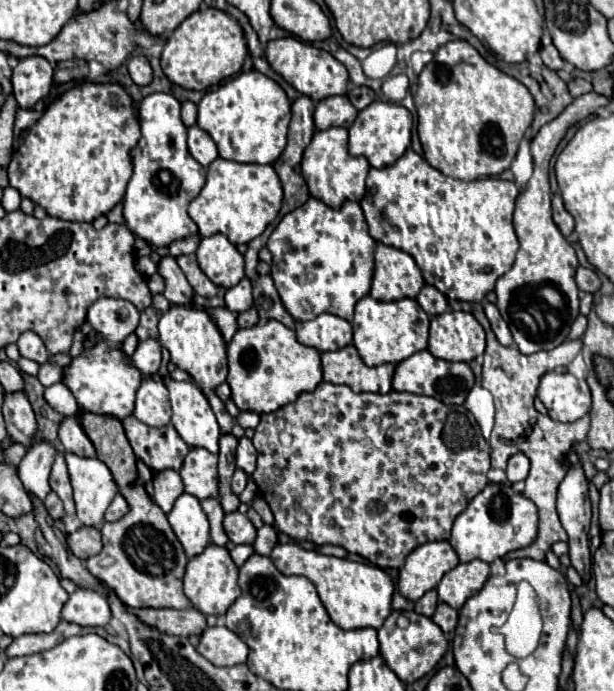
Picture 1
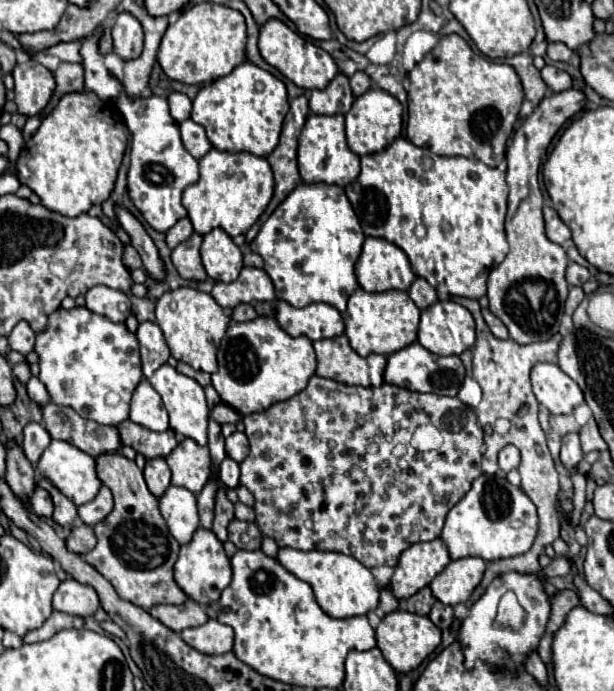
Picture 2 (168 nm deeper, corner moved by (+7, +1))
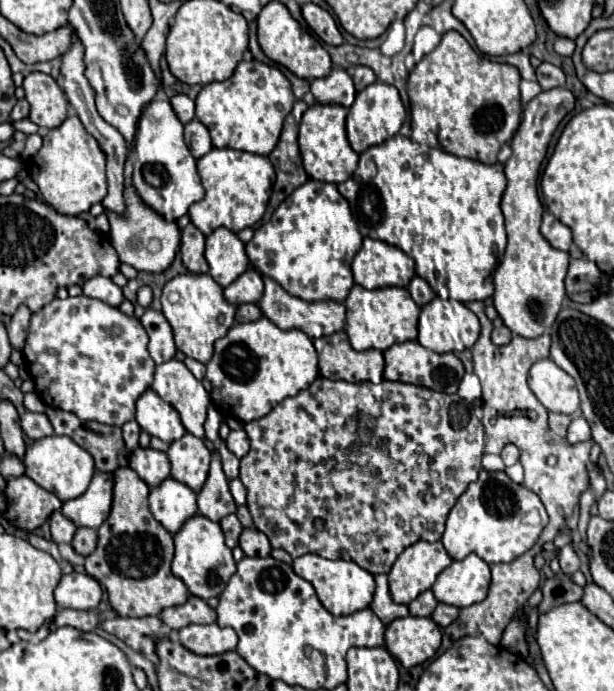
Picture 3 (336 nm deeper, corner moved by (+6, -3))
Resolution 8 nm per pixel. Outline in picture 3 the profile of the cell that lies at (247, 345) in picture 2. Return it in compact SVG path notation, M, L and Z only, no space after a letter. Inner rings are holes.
M262 316L262 318L256 320L256 322L234 324L234 326L228 330L228 334L214 344L214 356L212 356L212 360L208 362L206 368L208 368L206 378L208 378L210 384L212 384L212 402L214 402L214 406L216 406L218 410L222 410L226 416L234 416L234 418L238 418L240 422L246 424L246 422L252 422L252 420L256 420L256 418L266 416L266 414L268 414L276 404L280 404L284 398L296 396L300 390L306 390L306 388L316 380L316 376L318 376L318 356L316 356L316 352L314 352L312 340L310 340L302 330L280 330L276 324L272 324L270 320L266 320L266 316Z

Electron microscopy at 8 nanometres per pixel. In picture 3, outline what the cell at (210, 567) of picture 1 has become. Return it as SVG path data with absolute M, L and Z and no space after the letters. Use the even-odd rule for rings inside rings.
M196 514L174 536L174 544L176 544L176 556L172 560L174 576L178 576L188 586L190 594L194 594L202 600L220 596L222 590L226 588L228 580L236 572L236 562L232 558L232 550L224 542L220 524Z

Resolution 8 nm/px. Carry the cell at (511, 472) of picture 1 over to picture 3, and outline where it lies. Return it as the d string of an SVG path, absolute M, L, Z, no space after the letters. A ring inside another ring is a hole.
M508 444L508 446L504 446L504 450L502 450L502 460L504 460L504 464L506 466L512 466L512 464L516 464L518 462L518 458L520 458L520 452L518 452L518 448L514 446L514 444Z

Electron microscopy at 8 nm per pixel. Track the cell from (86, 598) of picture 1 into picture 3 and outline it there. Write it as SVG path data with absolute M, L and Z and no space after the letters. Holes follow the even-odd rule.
M72 572L62 576L58 588L54 590L54 598L58 608L96 610L102 598L102 588L92 576Z

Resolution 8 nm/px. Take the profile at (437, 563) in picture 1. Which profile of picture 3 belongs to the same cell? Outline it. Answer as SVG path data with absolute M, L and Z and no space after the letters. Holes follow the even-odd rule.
M416 542L408 546L394 562L388 584L396 604L408 604L424 590L432 588L436 576L452 564L440 542Z

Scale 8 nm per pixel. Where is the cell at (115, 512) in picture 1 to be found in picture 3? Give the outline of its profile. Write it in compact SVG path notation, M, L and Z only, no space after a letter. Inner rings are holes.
M96 474L88 490L74 500L62 504L62 512L76 526L98 528L110 514L112 506L112 474Z

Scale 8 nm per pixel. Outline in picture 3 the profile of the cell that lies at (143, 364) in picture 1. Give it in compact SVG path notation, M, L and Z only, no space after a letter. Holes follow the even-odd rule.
M146 310L144 316L140 318L150 342L148 342L148 352L152 356L152 360L158 364L172 360L176 354L176 346L174 346L174 338L172 338L172 328L168 324L168 320L164 318L162 312L156 310Z

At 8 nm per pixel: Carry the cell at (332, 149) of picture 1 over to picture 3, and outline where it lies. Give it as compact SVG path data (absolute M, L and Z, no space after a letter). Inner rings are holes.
M312 104L300 122L300 154L304 162L304 170L312 180L318 182L330 182L340 184L342 180L348 180L354 174L354 168L358 168L358 154L350 148L346 138L346 114L348 110L344 106L324 106L324 104Z

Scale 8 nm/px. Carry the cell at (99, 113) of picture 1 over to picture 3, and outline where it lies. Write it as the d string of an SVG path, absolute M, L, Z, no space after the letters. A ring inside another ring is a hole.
M68 116L58 128L52 128L48 134L44 134L44 144L26 162L26 170L38 184L44 202L58 214L76 216L88 212L106 196L106 154L102 152L98 140L86 132L78 116Z

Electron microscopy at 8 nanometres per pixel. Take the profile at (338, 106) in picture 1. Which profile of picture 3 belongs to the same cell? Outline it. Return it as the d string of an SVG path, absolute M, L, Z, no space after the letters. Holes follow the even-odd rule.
M334 68L330 76L314 80L310 84L310 92L318 104L338 104L350 108L356 96L354 82L344 68Z

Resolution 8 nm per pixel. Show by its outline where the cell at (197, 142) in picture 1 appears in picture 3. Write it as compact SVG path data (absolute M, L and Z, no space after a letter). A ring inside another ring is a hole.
M190 120L186 126L184 126L184 140L186 140L186 146L188 150L192 152L192 156L198 160L202 158L204 154L208 154L212 150L212 144L210 144L210 134L208 134L208 128L200 122L200 120Z

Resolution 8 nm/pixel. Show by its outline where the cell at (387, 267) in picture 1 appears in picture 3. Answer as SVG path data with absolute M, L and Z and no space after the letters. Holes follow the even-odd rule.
M364 238L364 244L352 262L352 274L354 282L366 290L386 286L406 288L416 276L414 260L410 256L392 244L374 238Z

